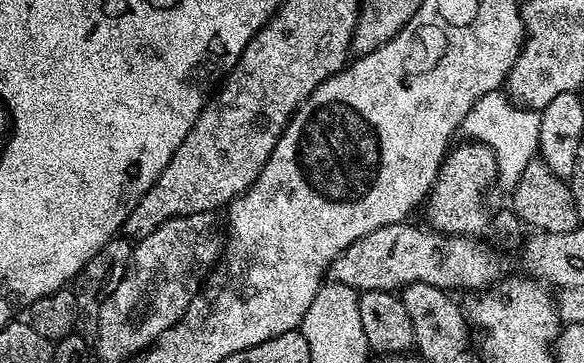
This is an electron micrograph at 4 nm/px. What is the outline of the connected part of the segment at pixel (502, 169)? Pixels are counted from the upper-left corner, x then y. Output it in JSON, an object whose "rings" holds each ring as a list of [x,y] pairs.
{"rings":[[[495,92],[484,96],[473,106],[468,112],[468,116],[464,116],[462,121],[461,133],[467,134],[471,143],[478,143],[481,146],[486,146],[494,154],[494,159],[497,162],[496,182],[500,187],[512,188],[520,180],[520,176],[524,172],[524,168],[530,162],[535,161],[538,154],[538,141],[540,140],[540,113],[537,110],[523,108],[514,105],[505,93]]]}

